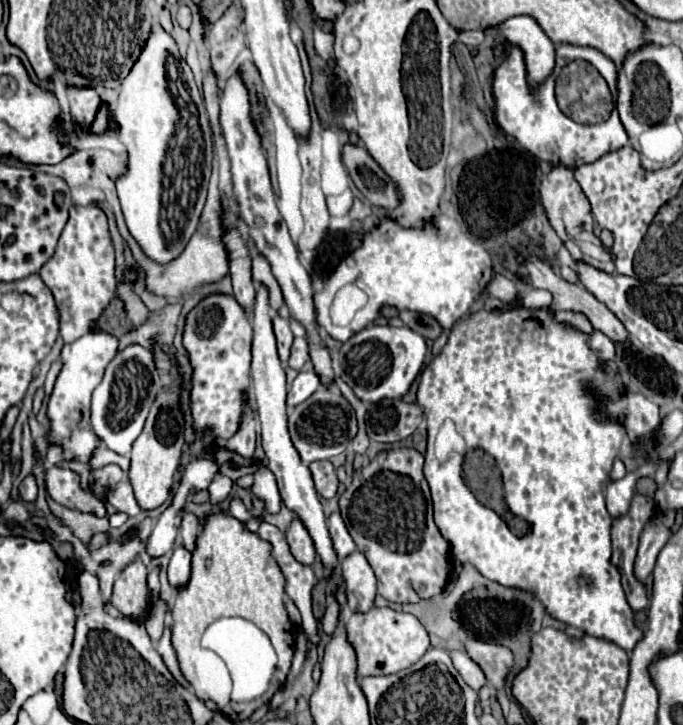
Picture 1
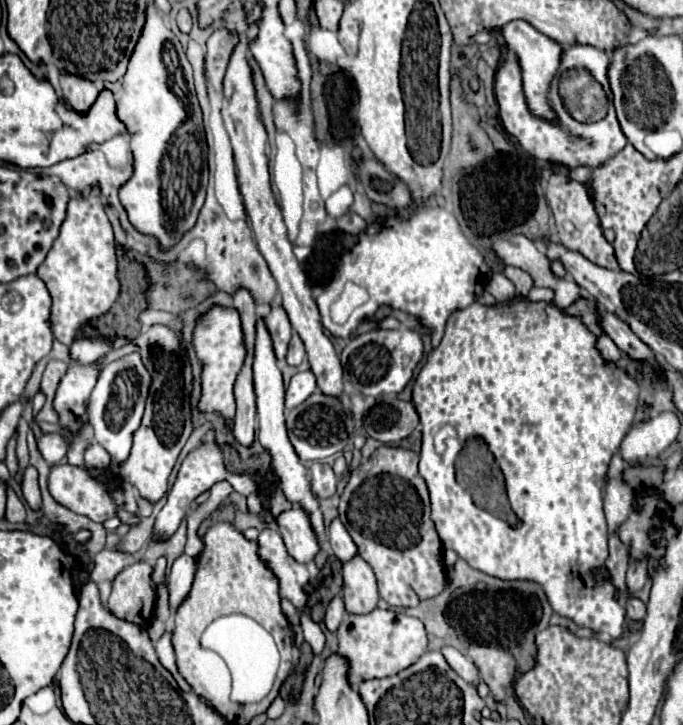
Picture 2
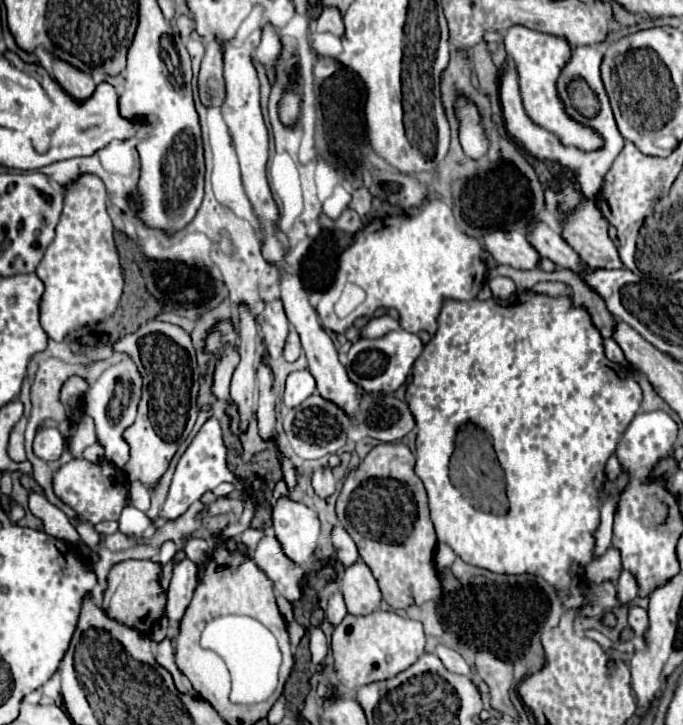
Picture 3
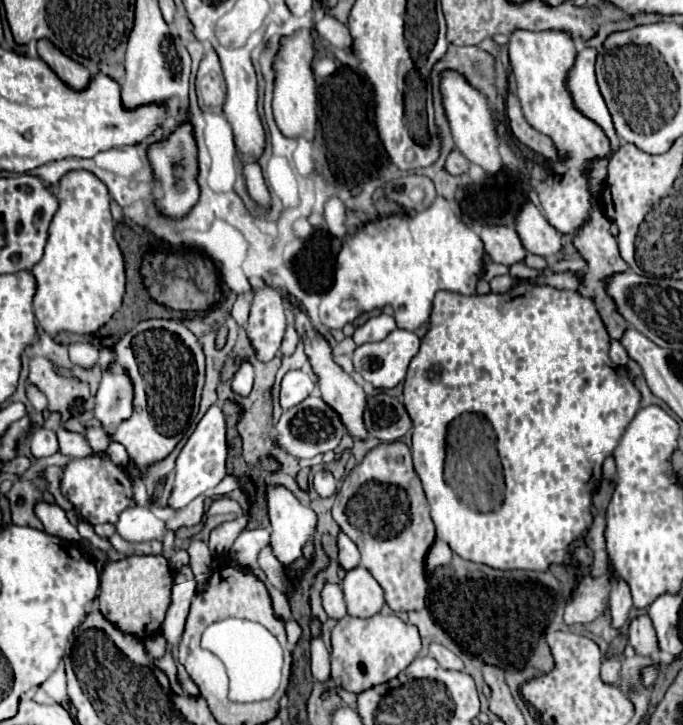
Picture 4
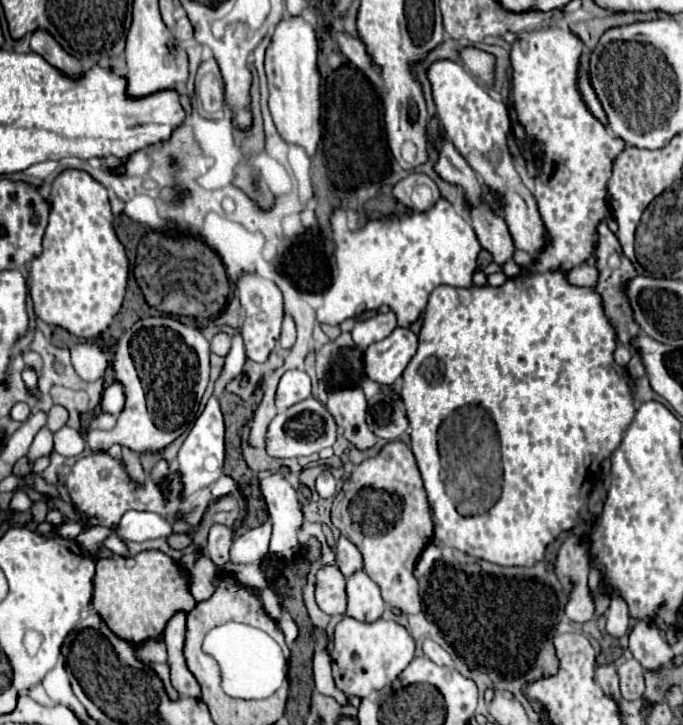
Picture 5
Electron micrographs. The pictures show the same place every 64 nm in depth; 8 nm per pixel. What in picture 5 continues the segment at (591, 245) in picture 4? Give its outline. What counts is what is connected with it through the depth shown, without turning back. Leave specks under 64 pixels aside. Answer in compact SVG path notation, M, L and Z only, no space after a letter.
M602 220L598 226L596 226L596 234L598 234L598 242L594 246L594 258L596 258L596 268L598 268L598 282L594 286L594 290L600 294L602 298L602 306L604 306L604 314L608 316L610 324L616 328L616 338L620 344L628 346L630 344L630 338L634 338L640 328L634 324L632 320L632 310L630 310L630 304L624 296L624 284L628 278L636 276L636 270L632 266L632 262L622 254L620 250L620 244L618 244L618 238L608 230L608 224L606 220Z

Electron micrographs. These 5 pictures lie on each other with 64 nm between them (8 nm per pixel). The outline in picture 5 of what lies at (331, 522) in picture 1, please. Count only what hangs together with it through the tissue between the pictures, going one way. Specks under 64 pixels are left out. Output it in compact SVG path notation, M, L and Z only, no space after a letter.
M340 536L338 544L336 544L336 566L340 568L340 572L346 578L362 568L362 554L360 554L360 550L344 536Z

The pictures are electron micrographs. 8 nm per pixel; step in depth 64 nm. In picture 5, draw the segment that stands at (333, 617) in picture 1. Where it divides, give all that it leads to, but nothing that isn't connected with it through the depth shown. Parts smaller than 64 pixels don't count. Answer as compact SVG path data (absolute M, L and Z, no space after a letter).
M324 566L316 574L316 602L318 606L330 614L344 614L346 612L346 592L344 592L346 578L336 566Z

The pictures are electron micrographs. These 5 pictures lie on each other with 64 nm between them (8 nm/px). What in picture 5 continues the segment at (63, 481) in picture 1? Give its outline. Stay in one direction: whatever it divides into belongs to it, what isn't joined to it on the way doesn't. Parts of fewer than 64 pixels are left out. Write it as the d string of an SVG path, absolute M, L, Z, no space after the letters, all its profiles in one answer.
M94 452L90 456L78 458L70 468L70 472L66 474L66 490L70 492L70 498L84 524L108 526L114 530L126 510L148 510L174 522L174 510L180 506L182 484L178 472L172 472L164 460L158 462L158 466L146 478L146 484L140 486L110 454Z

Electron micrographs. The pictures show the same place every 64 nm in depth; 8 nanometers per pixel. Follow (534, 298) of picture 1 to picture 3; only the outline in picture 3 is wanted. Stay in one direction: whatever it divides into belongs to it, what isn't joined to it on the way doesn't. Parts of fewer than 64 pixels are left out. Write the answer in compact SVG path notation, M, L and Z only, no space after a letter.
M538 282L532 288L532 292L534 294L546 294L546 296L562 296L568 292L568 286L560 284L560 282Z

